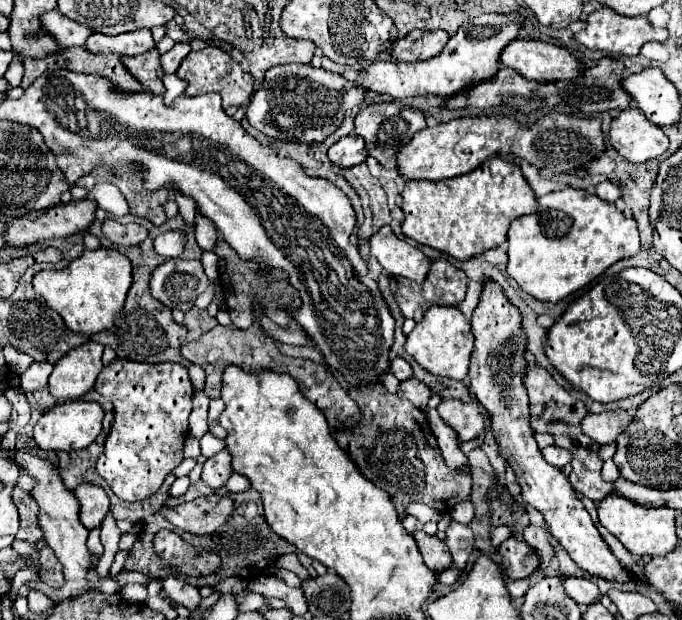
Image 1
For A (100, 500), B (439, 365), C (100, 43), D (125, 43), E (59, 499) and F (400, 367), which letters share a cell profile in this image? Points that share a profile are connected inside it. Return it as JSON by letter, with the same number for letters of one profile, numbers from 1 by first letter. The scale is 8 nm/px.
{"A":1,"B":2,"C":3,"D":3,"E":4,"F":5}

